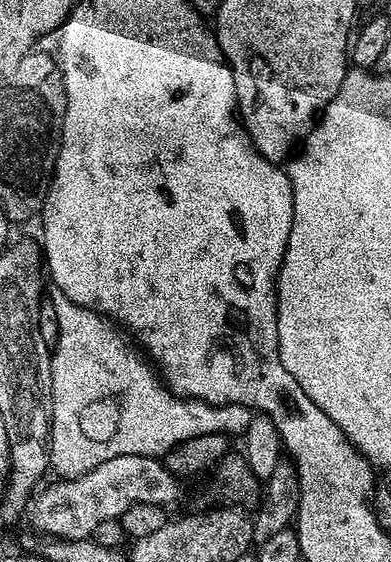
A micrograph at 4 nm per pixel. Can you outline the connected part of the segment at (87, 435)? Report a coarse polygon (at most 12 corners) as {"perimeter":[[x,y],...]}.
{"perimeter":[[54,289],[50,467],[165,456],[251,412],[175,395],[114,320]]}

